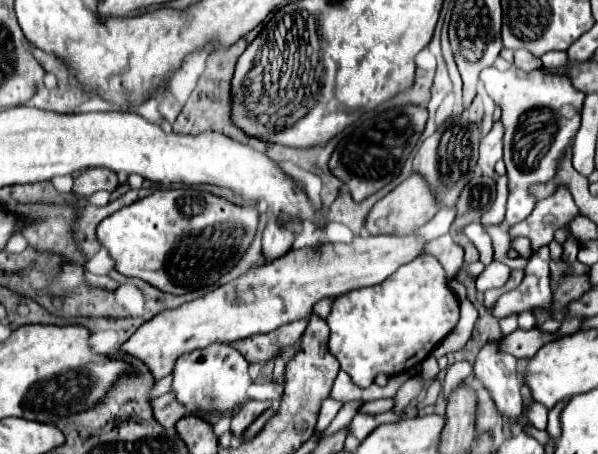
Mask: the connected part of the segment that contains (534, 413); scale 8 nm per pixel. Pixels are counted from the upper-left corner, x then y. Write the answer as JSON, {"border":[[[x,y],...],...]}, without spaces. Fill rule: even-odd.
{"border":[[[533,400],[527,408],[523,406],[523,414],[527,414],[527,420],[535,428],[539,428],[539,430],[547,428],[547,408],[543,408],[543,404],[539,404],[537,400]]]}

